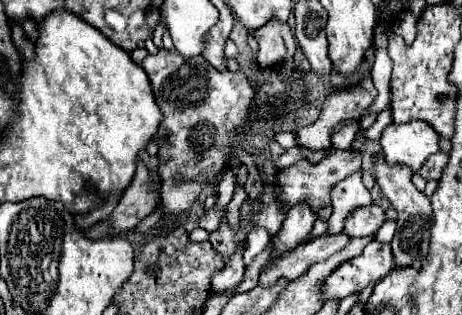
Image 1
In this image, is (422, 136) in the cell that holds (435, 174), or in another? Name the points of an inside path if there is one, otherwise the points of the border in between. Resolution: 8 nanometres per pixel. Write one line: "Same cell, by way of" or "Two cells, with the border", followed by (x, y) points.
Two cells, with the border (418, 172), (423, 167), (423, 164), (426, 164), (427, 160), (430, 159), (432, 155), (435, 155), (437, 152), (440, 151)

